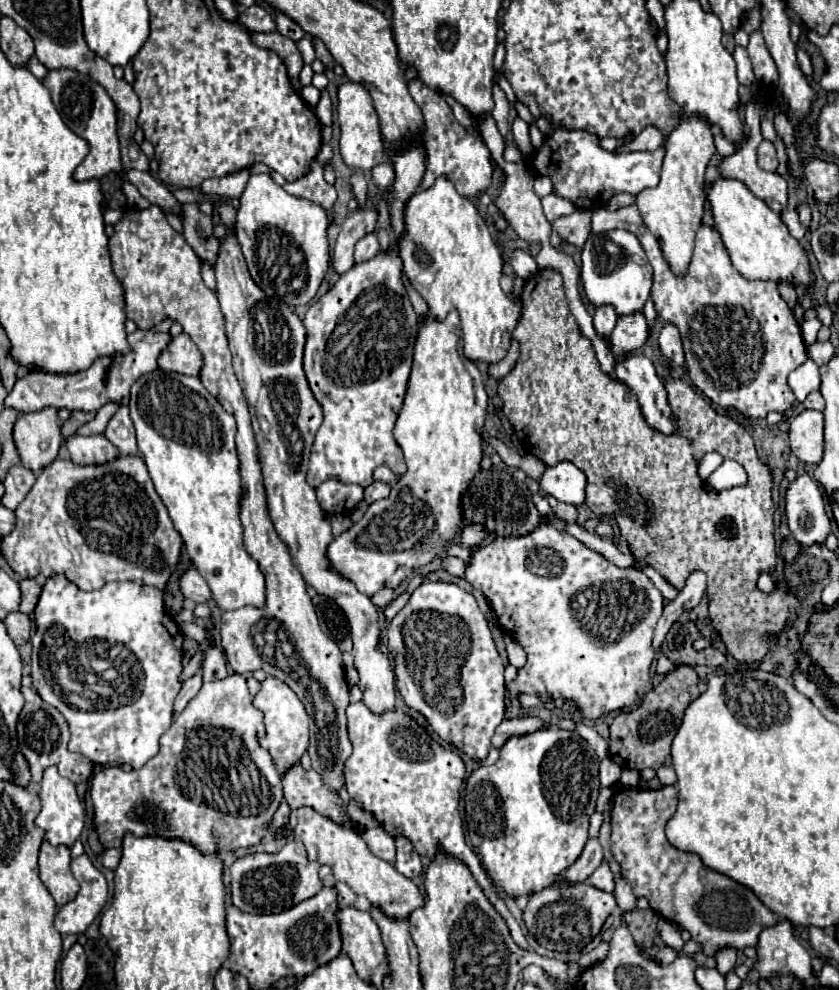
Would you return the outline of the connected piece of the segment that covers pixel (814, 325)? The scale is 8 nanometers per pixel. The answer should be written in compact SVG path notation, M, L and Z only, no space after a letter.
M817 317L807 320L801 325L802 336L806 344L810 345L817 341L817 334L821 326L822 323Z

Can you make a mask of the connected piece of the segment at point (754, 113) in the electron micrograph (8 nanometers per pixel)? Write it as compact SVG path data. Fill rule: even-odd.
M754 104L746 106L746 126L748 126L748 132L750 132L750 140L746 142L746 146L742 146L740 150L736 150L732 156L728 156L728 158L722 160L720 174L726 176L726 178L742 180L750 188L750 192L754 196L758 196L760 200L764 200L770 210L774 210L776 214L780 214L788 206L788 182L782 176L778 176L774 172L766 172L766 170L762 170L756 164L756 148L762 142L762 134L760 134L760 108L756 108Z

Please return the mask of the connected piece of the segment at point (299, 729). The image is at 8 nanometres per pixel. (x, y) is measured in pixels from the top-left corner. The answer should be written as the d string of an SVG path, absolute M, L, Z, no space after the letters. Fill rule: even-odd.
M268 676L262 682L260 692L254 696L254 706L258 710L262 710L262 714L264 714L266 748L268 748L278 772L284 774L290 766L294 766L300 760L300 756L308 748L308 722L310 722L310 716L306 714L306 708L300 702L300 698L296 696L296 692L290 686L286 686L282 680L278 680L276 676Z

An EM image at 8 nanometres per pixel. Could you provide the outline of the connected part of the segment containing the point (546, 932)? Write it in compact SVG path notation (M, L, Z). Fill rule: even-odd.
M556 882L550 888L544 888L530 896L530 902L524 910L524 924L528 934L548 950L556 952L580 952L602 928L604 920L616 908L614 894L598 890L590 884L568 884Z

